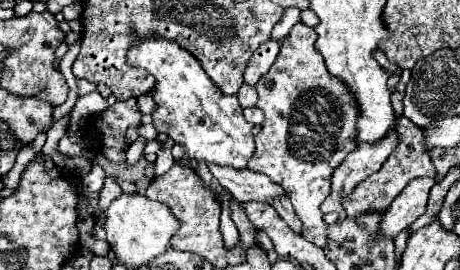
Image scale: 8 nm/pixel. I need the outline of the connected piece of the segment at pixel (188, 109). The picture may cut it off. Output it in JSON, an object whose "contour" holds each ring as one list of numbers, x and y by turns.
{"contour":[[165,39,139,41,129,49,129,63,147,69,157,79,157,85,151,91,157,103,153,111,153,123,161,133,169,135,175,141,173,145,175,161,189,157,201,163,197,169,197,175,203,179,203,183,209,183,209,187,213,187,213,191,217,193,221,201,221,209,223,209,221,233,227,247,233,247,239,239,239,231,235,229,235,223,229,217,231,195,213,179,213,175,207,169,207,163,231,165,237,169,247,167,247,161,253,157,253,151,255,151,255,141,251,133,253,124,245,121,243,109,237,97,221,95,217,87,213,87,213,81,205,75,205,71,197,63,197,59,173,41,165,41]]}

